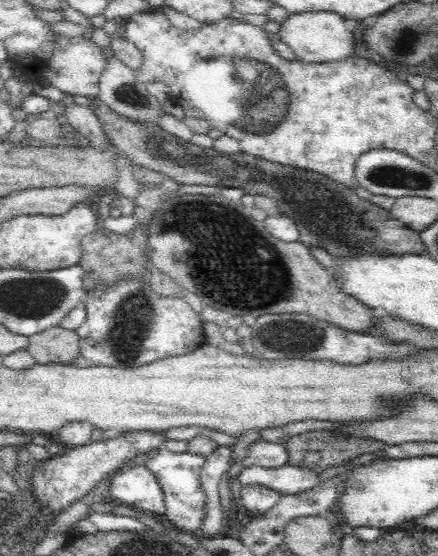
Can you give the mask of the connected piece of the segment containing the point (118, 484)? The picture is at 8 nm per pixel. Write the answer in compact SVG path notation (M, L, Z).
M145 465L125 466L112 471L106 478L110 497L117 502L147 514L166 512L161 485Z

